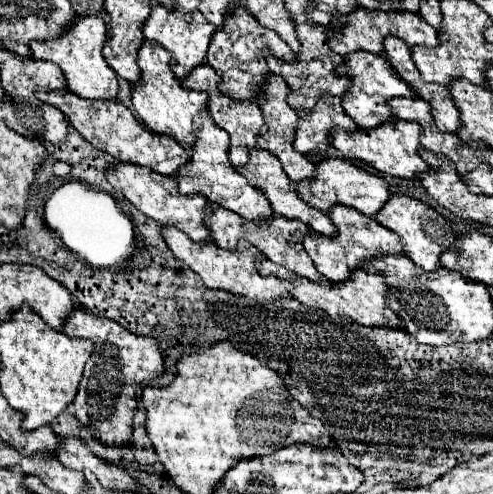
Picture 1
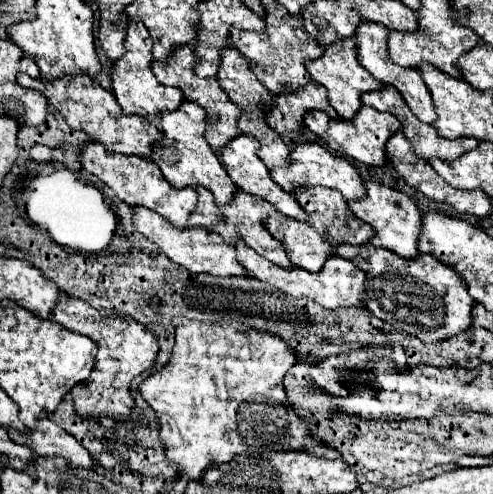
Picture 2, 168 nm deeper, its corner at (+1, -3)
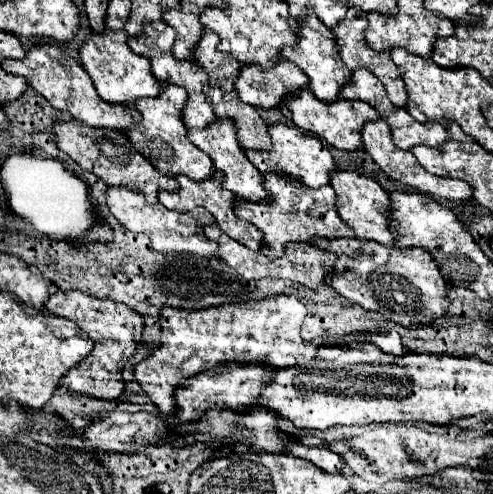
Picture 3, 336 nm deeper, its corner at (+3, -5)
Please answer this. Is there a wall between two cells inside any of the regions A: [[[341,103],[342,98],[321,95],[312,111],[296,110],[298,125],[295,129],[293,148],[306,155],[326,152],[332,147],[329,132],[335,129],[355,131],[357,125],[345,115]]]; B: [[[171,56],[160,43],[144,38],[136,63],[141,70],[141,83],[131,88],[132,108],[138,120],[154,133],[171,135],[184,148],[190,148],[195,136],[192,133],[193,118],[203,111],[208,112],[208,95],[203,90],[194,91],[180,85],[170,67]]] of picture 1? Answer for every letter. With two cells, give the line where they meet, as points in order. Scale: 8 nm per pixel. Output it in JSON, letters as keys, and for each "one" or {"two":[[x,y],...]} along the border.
{"A":"one","B":"one"}

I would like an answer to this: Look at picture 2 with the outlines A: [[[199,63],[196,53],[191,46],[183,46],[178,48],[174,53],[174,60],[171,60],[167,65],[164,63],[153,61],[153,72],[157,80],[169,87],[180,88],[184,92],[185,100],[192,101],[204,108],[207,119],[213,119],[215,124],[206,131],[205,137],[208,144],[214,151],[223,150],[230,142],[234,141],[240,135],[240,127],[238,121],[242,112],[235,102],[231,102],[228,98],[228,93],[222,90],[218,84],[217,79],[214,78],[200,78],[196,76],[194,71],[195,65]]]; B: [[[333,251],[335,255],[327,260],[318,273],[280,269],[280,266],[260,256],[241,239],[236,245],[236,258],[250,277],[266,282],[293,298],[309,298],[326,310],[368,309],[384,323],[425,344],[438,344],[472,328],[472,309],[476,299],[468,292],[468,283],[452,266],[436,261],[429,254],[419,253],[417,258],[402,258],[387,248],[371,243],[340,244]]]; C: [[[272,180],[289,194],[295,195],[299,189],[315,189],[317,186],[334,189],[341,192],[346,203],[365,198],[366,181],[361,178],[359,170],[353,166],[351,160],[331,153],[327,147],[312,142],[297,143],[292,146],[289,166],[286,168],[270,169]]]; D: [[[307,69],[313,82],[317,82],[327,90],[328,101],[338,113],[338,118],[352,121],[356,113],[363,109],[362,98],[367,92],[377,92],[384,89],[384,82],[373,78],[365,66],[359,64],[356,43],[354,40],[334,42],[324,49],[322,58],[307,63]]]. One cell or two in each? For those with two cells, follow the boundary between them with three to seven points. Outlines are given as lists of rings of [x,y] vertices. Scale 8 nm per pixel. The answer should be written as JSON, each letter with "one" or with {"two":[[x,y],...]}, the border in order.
{"A":"one","B":{"two":[[335,255],[351,261],[366,275],[363,286],[368,296],[366,301],[367,308]]},"C":"one","D":"one"}

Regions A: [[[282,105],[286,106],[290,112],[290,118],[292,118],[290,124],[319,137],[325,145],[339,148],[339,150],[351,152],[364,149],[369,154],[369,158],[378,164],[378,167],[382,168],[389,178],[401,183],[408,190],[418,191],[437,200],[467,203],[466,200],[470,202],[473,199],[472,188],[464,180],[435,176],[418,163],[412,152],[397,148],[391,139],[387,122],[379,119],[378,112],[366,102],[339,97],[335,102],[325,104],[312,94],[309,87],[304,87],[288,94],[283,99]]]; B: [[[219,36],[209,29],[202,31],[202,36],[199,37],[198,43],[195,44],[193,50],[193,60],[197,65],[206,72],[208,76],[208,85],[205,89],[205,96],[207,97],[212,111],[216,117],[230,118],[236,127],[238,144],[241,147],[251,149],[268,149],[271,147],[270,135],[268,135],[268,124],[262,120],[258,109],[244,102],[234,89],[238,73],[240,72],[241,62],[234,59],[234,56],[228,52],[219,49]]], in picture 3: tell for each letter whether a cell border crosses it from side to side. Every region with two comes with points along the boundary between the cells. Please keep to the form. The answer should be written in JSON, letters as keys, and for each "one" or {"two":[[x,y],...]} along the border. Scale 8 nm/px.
{"A":{"two":[[378,119],[367,120],[361,126],[360,133],[363,148]]},"B":"one"}

